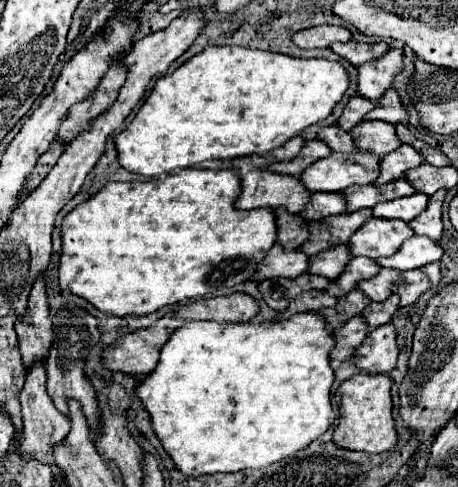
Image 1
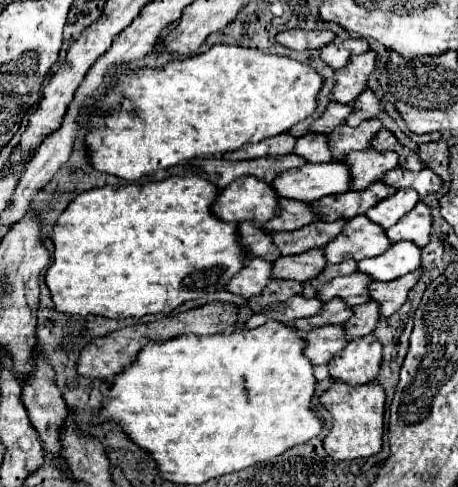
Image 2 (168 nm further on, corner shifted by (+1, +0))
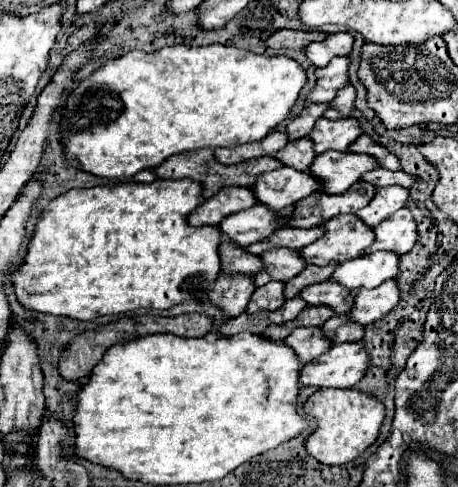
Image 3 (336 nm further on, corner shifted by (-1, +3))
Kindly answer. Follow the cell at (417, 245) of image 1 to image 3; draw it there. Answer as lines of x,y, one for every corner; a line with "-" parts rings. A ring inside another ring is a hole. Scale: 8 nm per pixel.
374,252
346,264
338,264
338,272
332,276
338,284
348,290
354,288
374,288
388,278
396,278
400,274
400,254
398,252

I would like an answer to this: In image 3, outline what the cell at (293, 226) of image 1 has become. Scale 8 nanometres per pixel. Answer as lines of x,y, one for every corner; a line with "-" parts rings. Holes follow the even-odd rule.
222,238
218,252
222,256
224,274
244,272
244,274
252,274
254,276
258,272
258,268
262,268
260,256
246,252
246,248
240,248
230,238

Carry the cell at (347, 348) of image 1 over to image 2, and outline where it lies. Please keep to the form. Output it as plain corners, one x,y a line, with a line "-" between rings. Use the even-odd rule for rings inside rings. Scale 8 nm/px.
324,325
306,333
304,341
304,355
312,361
312,365
324,365
346,345
346,333
340,325

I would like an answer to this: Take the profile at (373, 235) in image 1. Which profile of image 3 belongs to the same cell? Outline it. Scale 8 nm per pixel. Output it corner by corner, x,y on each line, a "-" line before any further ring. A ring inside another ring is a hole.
356,214
336,216
334,220
328,220
324,226
326,234
300,250
300,254
306,258
308,264
316,266
326,266
328,262
340,264
362,256
364,250
374,244
374,230
362,224
362,220

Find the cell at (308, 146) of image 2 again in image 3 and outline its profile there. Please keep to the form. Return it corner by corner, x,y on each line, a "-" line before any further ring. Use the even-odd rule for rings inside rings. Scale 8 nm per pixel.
298,138
298,140
286,144
286,148
282,148
276,156
286,166
292,166
292,168
298,168
298,170
306,172
306,168
310,168
314,158
316,158
314,142
310,138

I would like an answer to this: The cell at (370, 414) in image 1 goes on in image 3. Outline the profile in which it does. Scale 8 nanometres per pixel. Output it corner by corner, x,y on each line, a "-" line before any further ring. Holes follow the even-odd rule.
324,388
314,392
304,404
306,414
318,420
318,428
306,440
306,450
320,460
322,464
346,464
358,458
368,446
372,446
378,438
380,426
384,422
384,404
374,396
368,396
360,390
334,390

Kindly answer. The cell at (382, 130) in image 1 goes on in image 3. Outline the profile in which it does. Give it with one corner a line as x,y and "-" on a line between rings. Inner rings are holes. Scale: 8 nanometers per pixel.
320,118
310,134
314,140
316,154
326,150
342,150
346,152
350,144
362,134
358,118
342,118
342,120
328,120

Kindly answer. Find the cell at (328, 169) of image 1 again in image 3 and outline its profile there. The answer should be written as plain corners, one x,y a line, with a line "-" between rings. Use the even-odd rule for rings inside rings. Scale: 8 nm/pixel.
282,166
278,170
264,172
262,176
258,176
252,190
258,202
274,210
282,210
314,192
320,192
322,186
322,180
318,180
310,172
300,172
290,166

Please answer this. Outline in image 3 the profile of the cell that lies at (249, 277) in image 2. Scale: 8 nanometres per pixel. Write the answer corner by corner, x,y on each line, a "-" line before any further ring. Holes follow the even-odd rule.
234,274
234,276
220,276
214,284
214,288
208,292
212,304
220,306
224,314
228,316
238,316
246,310
252,292
256,290
254,276
246,274

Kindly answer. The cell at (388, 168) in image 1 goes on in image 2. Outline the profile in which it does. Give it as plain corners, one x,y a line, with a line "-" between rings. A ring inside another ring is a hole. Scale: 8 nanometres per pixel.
354,151
352,155
346,155
338,161
344,161
348,167
352,167
352,191
366,189
370,183
382,179
386,171
398,167
398,155
394,151

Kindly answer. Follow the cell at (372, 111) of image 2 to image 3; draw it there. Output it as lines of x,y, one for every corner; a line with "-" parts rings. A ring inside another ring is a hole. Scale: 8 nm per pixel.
352,84
342,88
334,102
330,102
330,108
324,112
326,118
348,118
354,112
354,100
356,100
356,90

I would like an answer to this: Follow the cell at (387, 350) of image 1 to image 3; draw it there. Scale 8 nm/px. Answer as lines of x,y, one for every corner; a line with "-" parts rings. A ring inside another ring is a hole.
362,340
334,344
330,352
302,366
300,384
316,388
354,388
368,372
370,356

